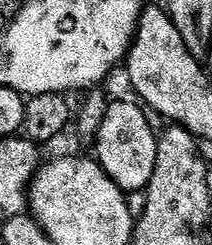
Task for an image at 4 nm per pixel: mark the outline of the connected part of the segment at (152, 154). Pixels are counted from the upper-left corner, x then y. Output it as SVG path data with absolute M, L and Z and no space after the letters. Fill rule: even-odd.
M112 102L93 143L96 151L94 154L103 167L103 172L125 193L142 192L149 185L153 169L157 165L157 131L151 128L151 123L147 120L148 112L138 102L135 103Z

